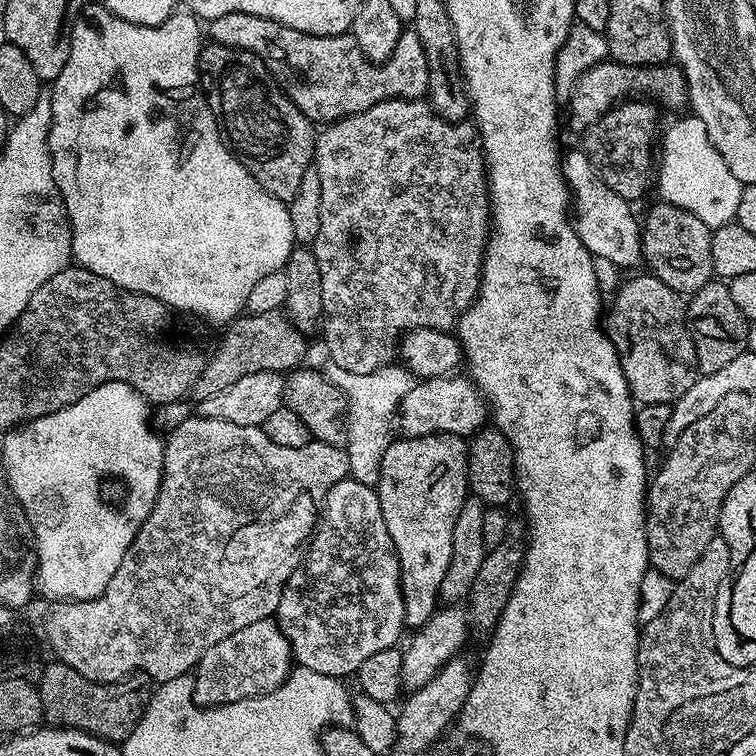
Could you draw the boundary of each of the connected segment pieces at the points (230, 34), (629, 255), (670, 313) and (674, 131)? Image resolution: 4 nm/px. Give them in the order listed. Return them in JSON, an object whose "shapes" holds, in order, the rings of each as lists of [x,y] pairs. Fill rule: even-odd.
{"shapes":[[[[222,14],[222,18],[207,21],[206,36],[211,43],[241,48],[258,57],[268,68],[272,79],[294,102],[294,106],[302,110],[306,119],[320,126],[327,126],[344,116],[358,114],[383,100],[418,100],[428,95],[426,53],[422,51],[422,42],[418,42],[418,34],[411,30],[401,31],[398,46],[394,46],[394,54],[385,64],[370,63],[362,50],[358,50],[358,42],[354,42],[351,34],[315,36],[290,26],[282,26],[270,18],[258,18],[254,14]]],[[[582,150],[563,157],[564,181],[570,189],[570,212],[578,238],[595,258],[610,258],[621,270],[632,268],[642,260],[642,224],[632,213],[633,205],[623,200],[596,174],[596,168]]],[[[643,274],[644,276],[636,276],[633,280],[625,279],[620,287],[616,289],[612,300],[612,313],[606,316],[606,331],[608,337],[612,339],[612,345],[615,346],[616,352],[620,356],[620,365],[626,374],[626,382],[628,388],[632,391],[632,399],[637,405],[653,404],[654,402],[662,402],[663,404],[675,404],[678,398],[682,398],[682,394],[686,394],[686,390],[690,390],[690,386],[694,386],[698,375],[696,366],[696,355],[694,354],[694,342],[692,335],[688,332],[688,317],[686,315],[686,300],[680,293],[670,290],[670,286],[666,286],[666,282],[662,282],[657,276],[651,274]]],[[[695,114],[687,115],[674,121],[665,132],[663,129],[664,150],[658,158],[659,199],[682,210],[690,210],[694,218],[702,218],[708,228],[715,230],[735,221],[742,185],[734,174],[730,174],[730,166],[722,162],[722,154],[714,150],[714,142],[710,142],[706,126],[702,126]]]]}

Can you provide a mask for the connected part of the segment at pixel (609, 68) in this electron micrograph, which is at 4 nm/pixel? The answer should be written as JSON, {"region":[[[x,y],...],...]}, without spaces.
{"region":[[[615,62],[596,64],[576,79],[571,92],[572,101],[568,104],[568,120],[577,130],[588,128],[595,120],[602,118],[602,114],[606,114],[613,106],[629,98],[645,96],[661,109],[680,108],[688,104],[688,85],[684,83],[684,74],[679,67],[668,62],[642,68]]]}

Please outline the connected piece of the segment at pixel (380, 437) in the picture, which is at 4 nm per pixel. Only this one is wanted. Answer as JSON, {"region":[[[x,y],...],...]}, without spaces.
{"region":[[[331,362],[325,365],[322,368],[324,375],[334,386],[338,386],[338,390],[342,390],[348,403],[348,476],[364,485],[375,487],[380,477],[382,458],[394,439],[392,428],[394,432],[400,403],[411,390],[414,377],[403,366],[385,366],[370,374],[350,374],[350,370],[342,370]]]}

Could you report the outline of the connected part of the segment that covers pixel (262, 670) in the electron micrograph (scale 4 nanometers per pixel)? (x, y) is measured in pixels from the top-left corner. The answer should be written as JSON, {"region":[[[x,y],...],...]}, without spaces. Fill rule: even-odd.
{"region":[[[275,619],[242,626],[242,630],[234,630],[230,638],[222,638],[222,642],[210,646],[210,650],[202,654],[194,669],[196,702],[201,706],[211,706],[261,696],[277,688],[293,667],[292,648]]]}

